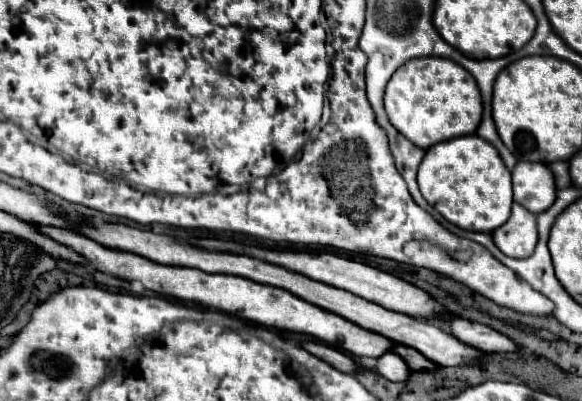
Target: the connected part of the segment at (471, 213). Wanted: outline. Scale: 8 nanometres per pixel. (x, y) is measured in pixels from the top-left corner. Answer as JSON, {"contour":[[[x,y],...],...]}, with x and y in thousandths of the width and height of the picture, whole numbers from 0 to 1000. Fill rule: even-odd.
{"contour":[[[797,337],[739,367],[718,421],[718,461],[729,496],[777,561],[801,576],[845,581],[876,541],[880,456],[876,426],[838,352]]]}

